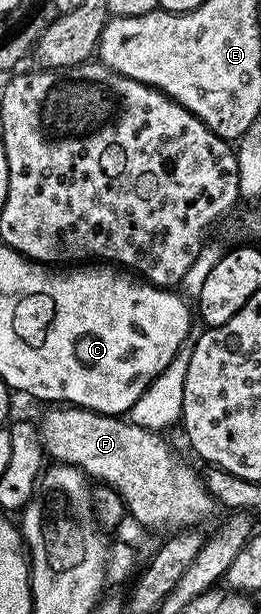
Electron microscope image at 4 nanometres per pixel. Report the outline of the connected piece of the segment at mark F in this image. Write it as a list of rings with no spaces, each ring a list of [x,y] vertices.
[[[61,405],[48,408],[38,421],[38,433],[47,455],[57,463],[79,466],[89,479],[101,478],[101,483],[109,484],[123,499],[127,513],[140,526],[148,530],[168,530],[167,532],[187,531],[199,527],[203,518],[212,514],[214,499],[204,485],[204,479],[195,474],[178,455],[172,446],[152,428],[135,420],[96,414],[94,411],[80,409],[78,406]]]

